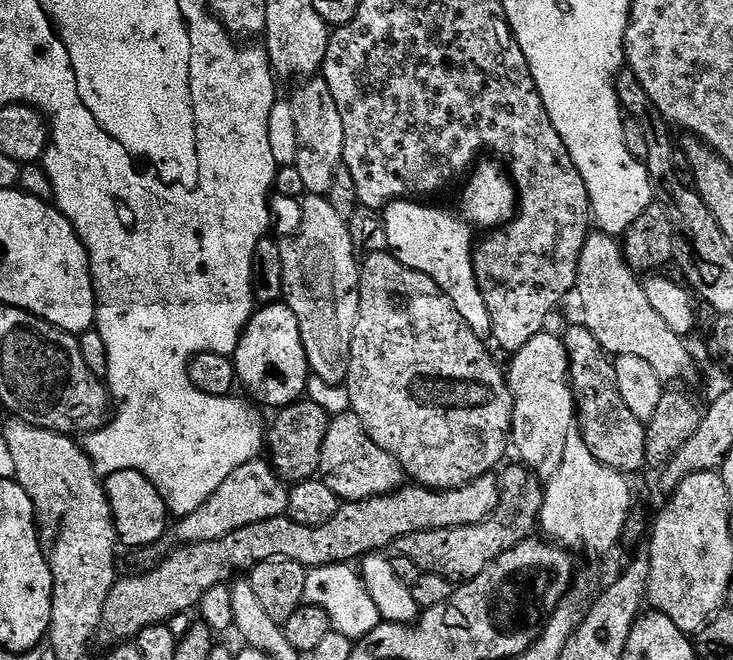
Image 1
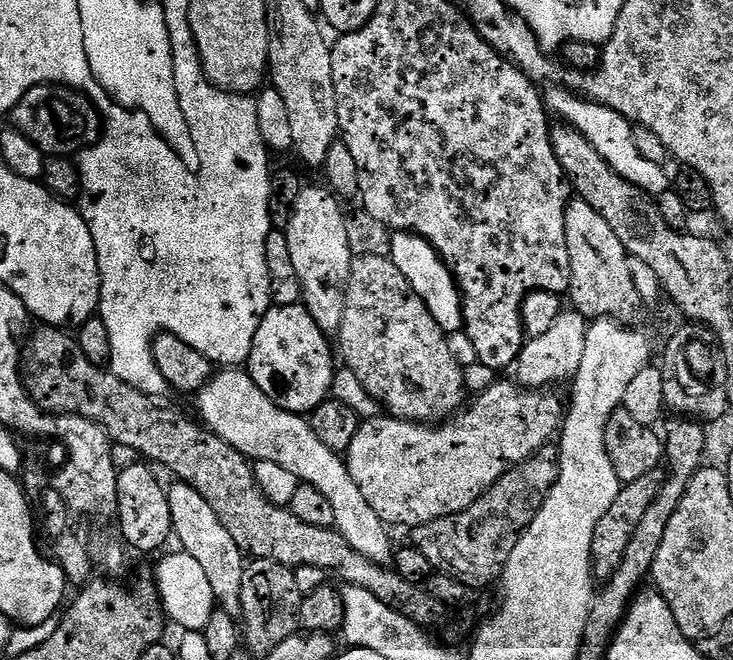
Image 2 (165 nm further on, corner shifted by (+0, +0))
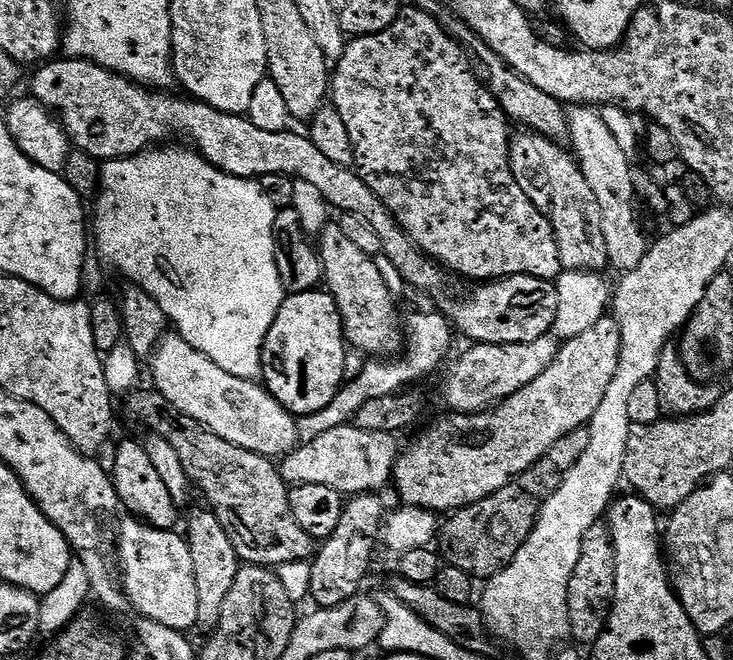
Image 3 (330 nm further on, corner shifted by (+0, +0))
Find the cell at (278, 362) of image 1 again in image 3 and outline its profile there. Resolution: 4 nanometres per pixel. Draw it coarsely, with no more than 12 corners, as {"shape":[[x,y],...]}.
{"shape":[[329,292],[285,295],[264,343],[263,387],[293,416],[346,383]]}

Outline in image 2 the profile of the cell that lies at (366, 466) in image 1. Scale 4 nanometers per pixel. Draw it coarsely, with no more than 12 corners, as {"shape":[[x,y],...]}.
{"shape":[[511,379],[433,426],[365,419],[346,453],[405,530],[466,510],[559,433]]}

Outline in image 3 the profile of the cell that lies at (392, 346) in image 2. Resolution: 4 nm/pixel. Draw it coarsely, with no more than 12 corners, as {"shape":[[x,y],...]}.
{"shape":[[329,222],[322,284],[347,343],[399,353],[406,328],[376,265]]}

